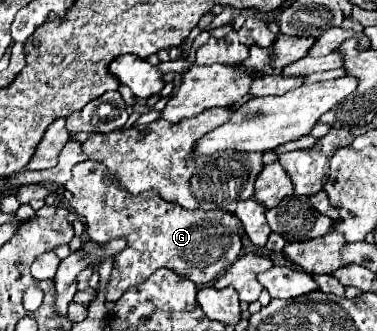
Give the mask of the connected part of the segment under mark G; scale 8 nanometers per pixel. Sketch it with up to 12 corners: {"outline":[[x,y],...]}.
{"outline":[[73,168],[69,204],[91,240],[127,240],[105,296],[159,268],[197,286],[239,258],[235,214]]}

